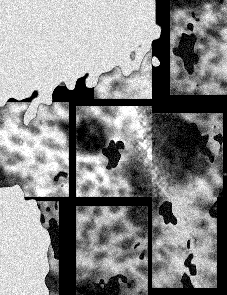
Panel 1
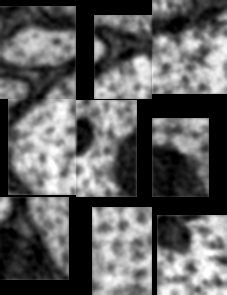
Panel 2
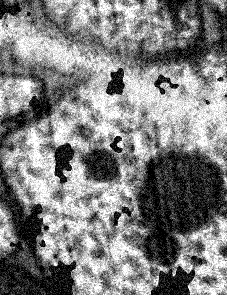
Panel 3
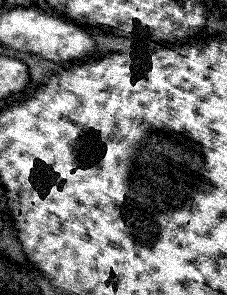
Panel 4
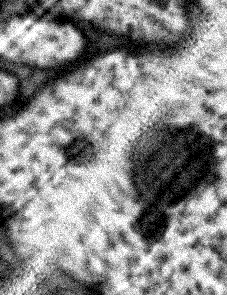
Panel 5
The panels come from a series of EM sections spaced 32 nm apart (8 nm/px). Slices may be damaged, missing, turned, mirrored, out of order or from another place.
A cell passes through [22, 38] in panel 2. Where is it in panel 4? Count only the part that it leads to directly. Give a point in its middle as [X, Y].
[30, 30]

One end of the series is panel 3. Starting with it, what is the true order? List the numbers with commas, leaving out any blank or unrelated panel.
3, 4, 5, 1, 2

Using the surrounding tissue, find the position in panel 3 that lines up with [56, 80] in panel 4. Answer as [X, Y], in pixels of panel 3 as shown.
[69, 95]

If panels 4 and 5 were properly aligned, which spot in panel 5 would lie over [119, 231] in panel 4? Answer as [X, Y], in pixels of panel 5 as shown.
[130, 224]

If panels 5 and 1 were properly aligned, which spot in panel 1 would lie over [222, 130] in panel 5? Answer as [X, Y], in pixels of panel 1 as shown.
[202, 117]

